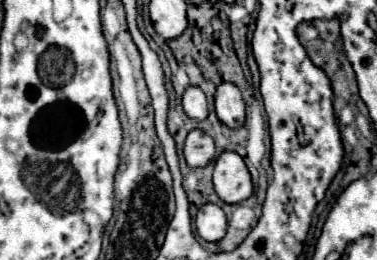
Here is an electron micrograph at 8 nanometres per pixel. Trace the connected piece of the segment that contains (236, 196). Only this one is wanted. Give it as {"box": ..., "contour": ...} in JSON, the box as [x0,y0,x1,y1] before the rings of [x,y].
{"box":[213,152,253,204],"contour":[[[223,152],[215,162],[213,184],[225,204],[239,204],[253,194],[251,174],[237,152]]]}

